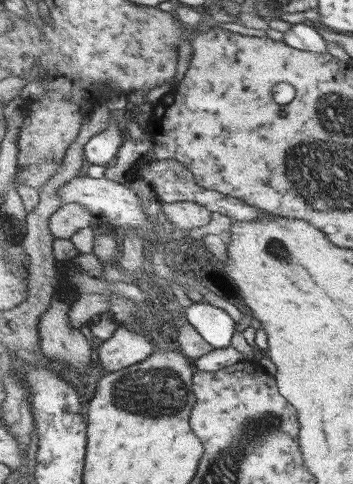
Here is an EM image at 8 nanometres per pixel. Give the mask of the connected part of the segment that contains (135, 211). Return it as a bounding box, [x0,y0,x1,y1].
[58,176,152,234]

